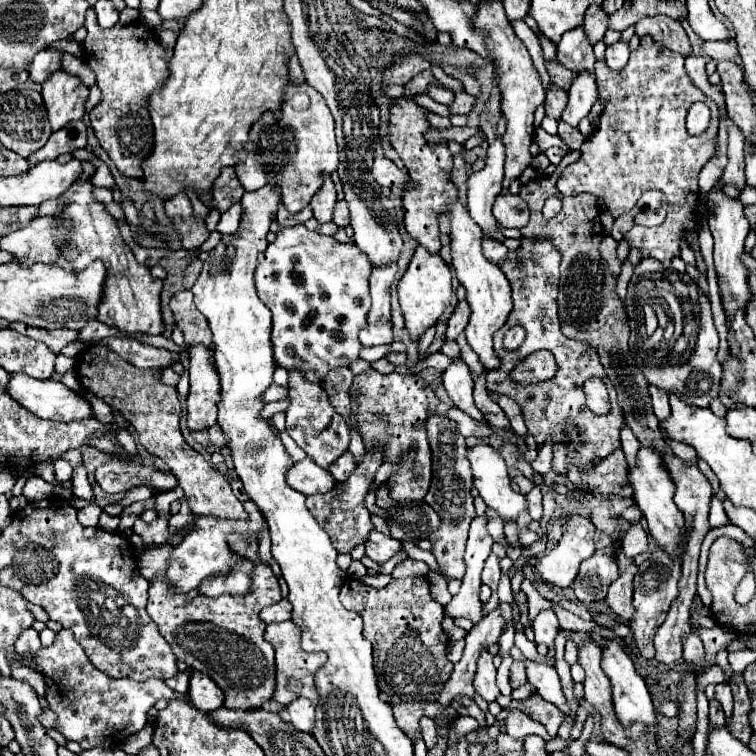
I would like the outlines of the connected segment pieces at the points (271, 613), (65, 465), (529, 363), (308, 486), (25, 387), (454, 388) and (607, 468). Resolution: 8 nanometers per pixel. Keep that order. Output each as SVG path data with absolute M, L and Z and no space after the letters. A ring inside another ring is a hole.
M281 599L279 603L271 605L271 607L265 607L265 611L261 611L261 619L265 623L279 623L279 621L287 621L291 619L291 603L287 599Z
M57 459L53 465L55 465L55 475L57 475L57 479L59 479L59 481L67 481L67 479L71 479L73 467L71 467L71 463L69 463L69 461Z
M539 350L529 355L515 371L513 379L519 383L541 383L547 379L553 379L553 373L557 373L555 358L549 351Z
M309 457L295 463L287 471L287 483L289 487L293 487L295 491L307 497L315 493L327 493L335 487L335 479L329 475L329 471L323 467L317 467L317 463L313 463Z
M13 375L9 381L9 395L41 419L81 421L93 417L91 403L83 395L53 379L41 381L25 375Z
M455 357L451 361L451 365L445 369L443 385L445 385L451 401L455 403L455 407L459 407L461 411L465 411L467 415L471 415L477 421L487 423L483 419L481 411L473 403L473 377L471 377L469 367L465 365L465 361L461 357Z
M621 449L599 461L589 471L581 471L577 467L569 469L569 481L575 487L583 487L585 491L599 491L602 494L615 494L631 497L633 487L629 483L629 471L625 463L625 455Z

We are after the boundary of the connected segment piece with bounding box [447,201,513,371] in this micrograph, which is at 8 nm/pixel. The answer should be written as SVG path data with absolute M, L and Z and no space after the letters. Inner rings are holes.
M457 201L451 205L447 215L451 219L451 255L453 255L451 265L455 269L459 283L467 289L467 301L473 311L467 327L465 327L467 343L479 355L481 365L487 371L493 371L493 369L501 367L501 359L495 355L495 349L493 349L493 335L495 335L495 331L499 331L505 325L505 321L513 309L511 285L509 285L507 277L503 275L503 271L495 263L491 263L489 259L483 257L481 227L469 217L467 209Z

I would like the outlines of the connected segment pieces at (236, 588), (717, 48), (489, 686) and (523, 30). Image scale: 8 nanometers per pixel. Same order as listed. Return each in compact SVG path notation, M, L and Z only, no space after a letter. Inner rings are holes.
M241 559L241 563L233 563L233 571L229 575L213 575L213 579L207 579L205 583L201 583L197 591L207 597L217 597L223 593L245 595L249 593L249 585L251 585L251 577L249 577L251 569L253 569L253 563L247 559Z
M707 41L701 49L705 51L705 55L709 55L715 61L733 61L733 63L741 65L741 69L743 69L735 41Z
M481 651L479 659L477 659L477 673L473 679L473 687L475 693L479 693L487 703L495 701L499 695L497 683L495 683L495 665L493 665L493 655L487 651Z
M511 21L511 27L513 27L515 35L525 43L525 47L527 47L527 51L529 51L529 55L531 55L531 59L533 59L539 75L541 75L543 87L547 89L551 85L551 79L549 79L549 75L545 71L545 65L543 65L543 51L541 51L541 45L539 45L537 35L523 21Z

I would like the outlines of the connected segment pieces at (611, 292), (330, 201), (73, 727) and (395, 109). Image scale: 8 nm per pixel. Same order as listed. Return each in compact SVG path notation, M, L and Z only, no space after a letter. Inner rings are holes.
M570 151L557 165L557 169L551 177L539 177L527 185L521 185L519 197L529 205L531 217L529 223L521 229L525 237L545 237L551 239L553 245L561 251L561 279L559 279L559 319L561 319L561 331L577 341L589 343L599 359L601 365L607 371L607 377L611 379L613 387L617 389L617 399L625 417L625 425L635 433L639 443L643 447L653 447L659 455L671 453L669 445L665 443L661 431L659 431L659 419L653 413L651 395L647 391L647 379L635 365L627 339L629 339L629 323L625 307L615 293L617 279L609 275L609 269L605 267L605 261L599 253L599 243L603 239L603 225L599 219L599 203L597 197L581 193L573 197L557 195L557 179L565 167L578 161L581 157L580 151ZM557 197L561 199L563 207L553 219L545 219L541 209L545 199Z
M325 175L325 183L321 185L321 191L317 191L317 195L313 195L313 199L311 199L311 207L313 207L315 219L319 223L331 221L335 201L337 201L337 191L335 191L333 179L329 175Z
M61 629L55 637L55 643L51 647L41 647L37 655L9 655L7 657L9 665L23 665L23 661L27 661L29 667L37 669L43 679L45 679L45 699L49 703L49 709L55 711L57 715L57 731L67 739L67 741L75 741L79 743L83 749L93 749L99 745L109 745L109 747L117 747L119 743L123 743L129 735L141 731L147 723L147 711L159 701L159 699L173 699L175 691L169 689L165 685L165 681L161 679L147 679L143 683L137 683L133 679L111 679L105 673L101 673L99 669L95 669L91 665L91 661L85 655L85 649L75 641L73 631L69 629Z
M423 71L421 75L413 77L405 85L405 93L393 101L389 109L389 143L405 163L405 169L409 173L409 179L413 179L415 187L403 191L403 221L405 229L411 237L419 241L429 253L439 253L439 215L445 213L445 203L449 199L459 199L457 187L447 179L449 171L453 169L453 155L447 149L447 143L429 143L425 139L425 131L429 131L427 121L427 109L419 107L413 97L427 93L427 87L435 83L441 85L431 71Z

